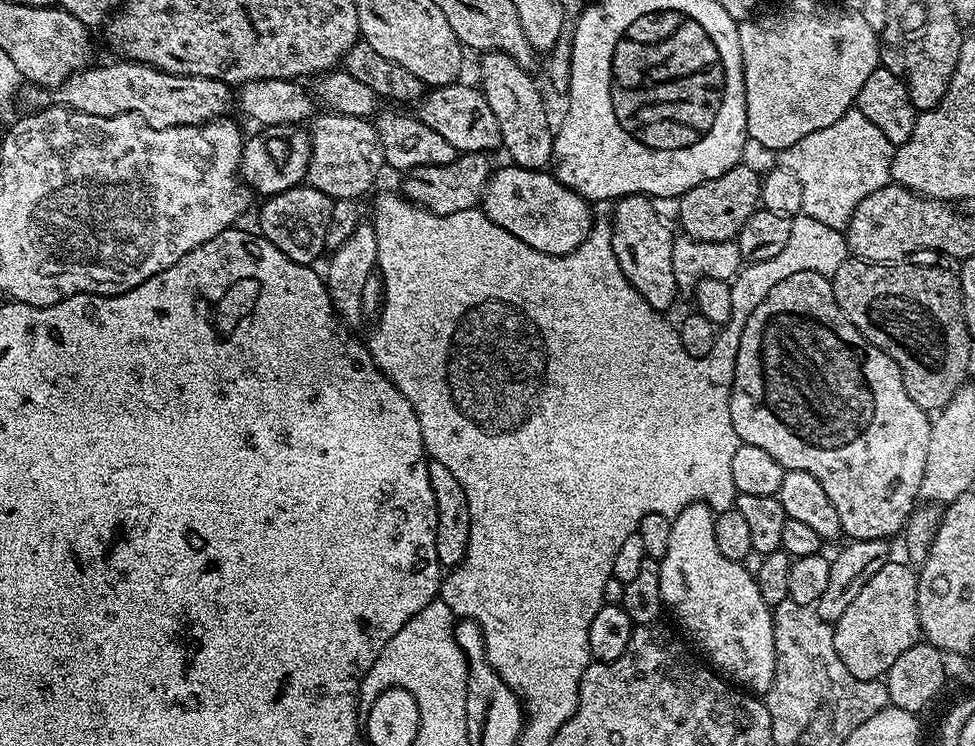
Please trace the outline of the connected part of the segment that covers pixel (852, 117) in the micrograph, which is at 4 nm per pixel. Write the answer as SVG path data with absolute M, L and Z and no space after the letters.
M849 110L834 126L814 130L814 134L806 134L806 138L794 142L794 146L783 149L778 163L794 170L802 181L803 215L844 230L854 210L858 210L858 202L874 194L874 190L882 190L892 180L893 155L894 146L886 134L882 134L866 114Z

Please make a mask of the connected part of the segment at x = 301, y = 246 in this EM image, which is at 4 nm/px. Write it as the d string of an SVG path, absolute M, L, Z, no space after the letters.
M307 186L291 188L282 194L274 194L263 201L260 208L259 235L264 236L286 258L290 258L299 264L315 265L320 255L325 255L326 226L330 226L330 210L332 199L322 190L314 190Z

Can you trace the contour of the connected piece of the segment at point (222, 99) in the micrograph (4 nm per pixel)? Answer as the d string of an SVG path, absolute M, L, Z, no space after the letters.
M123 58L115 62L117 64L108 64L105 68L89 66L66 78L66 82L55 89L55 103L95 116L117 116L133 112L155 128L211 124L227 117L232 104L234 108L233 89L220 80L170 74L151 68L149 64L136 64L133 60Z

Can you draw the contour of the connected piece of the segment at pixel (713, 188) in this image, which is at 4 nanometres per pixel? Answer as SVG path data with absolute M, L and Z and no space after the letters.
M741 162L726 170L726 174L718 174L718 178L703 180L693 188L683 189L679 231L690 238L698 238L698 242L735 240L742 226L746 226L746 218L760 207L761 179L759 171L756 173L747 162Z

